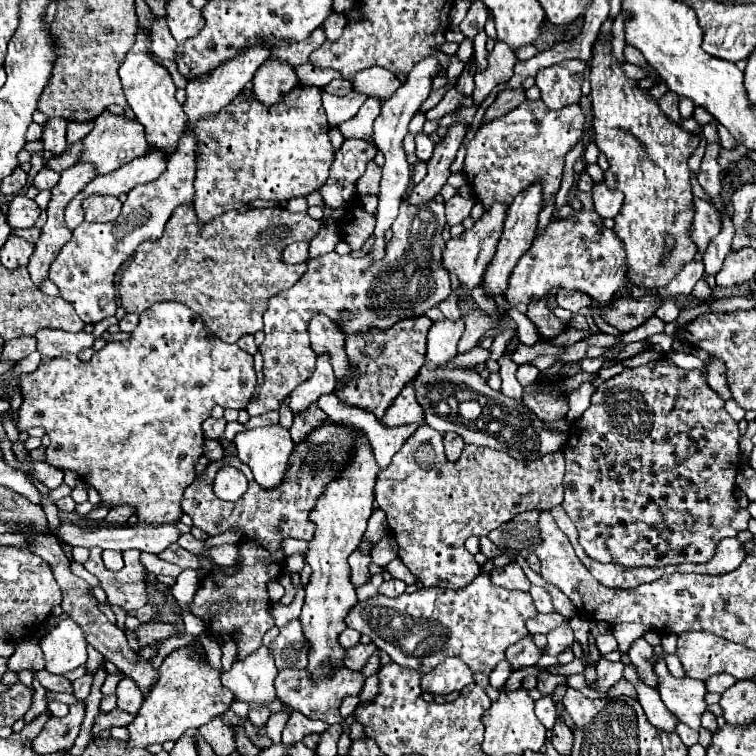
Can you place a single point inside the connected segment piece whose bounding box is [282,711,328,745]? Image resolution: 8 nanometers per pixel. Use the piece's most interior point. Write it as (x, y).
(298, 727)

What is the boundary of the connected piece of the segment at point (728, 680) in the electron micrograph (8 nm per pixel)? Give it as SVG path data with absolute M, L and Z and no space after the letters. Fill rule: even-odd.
M714 675L714 677L710 677L708 681L706 681L706 687L708 687L708 691L714 691L714 693L724 693L728 687L732 687L736 681L734 681L734 677L730 677L730 675Z

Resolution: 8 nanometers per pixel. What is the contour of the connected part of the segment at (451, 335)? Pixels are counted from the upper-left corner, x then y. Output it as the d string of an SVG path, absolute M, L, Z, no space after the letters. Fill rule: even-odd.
M462 319L460 321L436 321L428 331L428 353L426 359L432 365L444 365L454 355L458 355L458 339L462 337Z

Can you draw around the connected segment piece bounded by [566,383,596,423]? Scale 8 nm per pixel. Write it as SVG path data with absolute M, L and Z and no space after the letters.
M582 383L578 389L574 389L570 395L568 395L568 401L570 401L570 411L568 411L568 421L574 423L582 417L582 413L586 411L586 407L590 407L590 399L592 395L596 393L596 387L592 383Z

